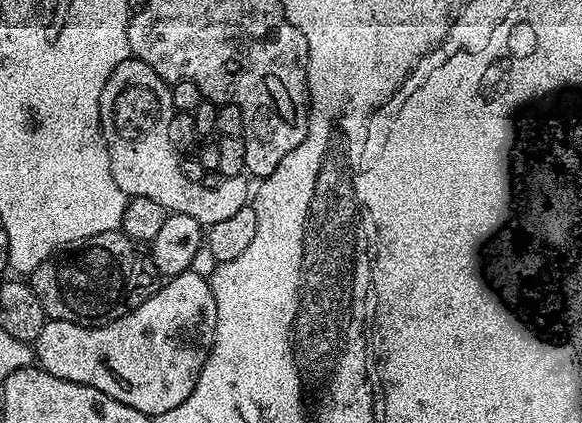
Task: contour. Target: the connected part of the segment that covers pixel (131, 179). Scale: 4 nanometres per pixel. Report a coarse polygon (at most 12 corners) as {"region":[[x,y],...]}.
{"region":[[124,61],[101,96],[111,175],[126,198],[219,223],[251,201],[248,176],[208,190],[167,135],[170,86]]}

